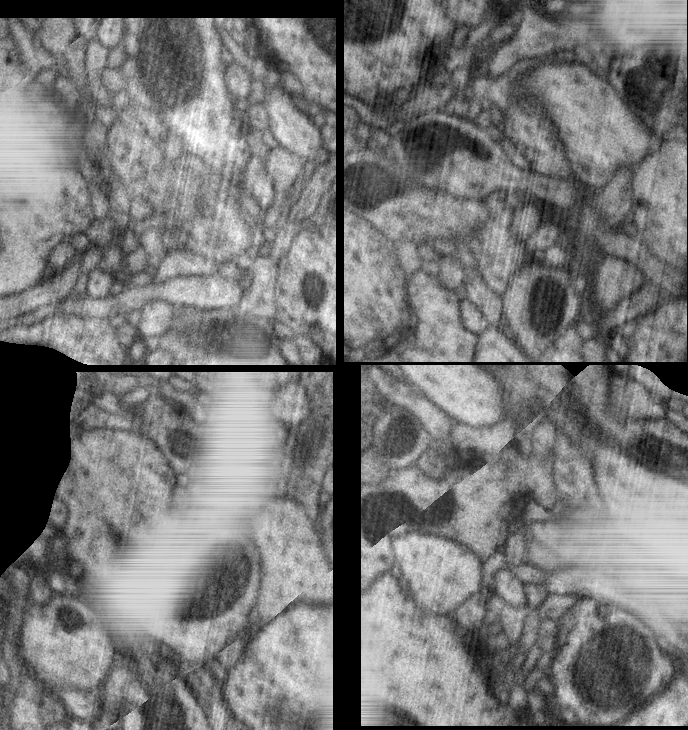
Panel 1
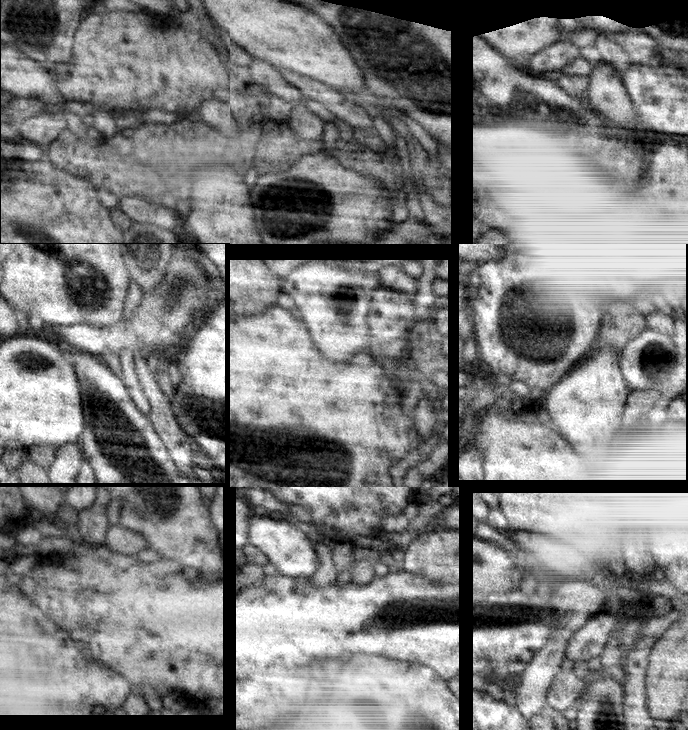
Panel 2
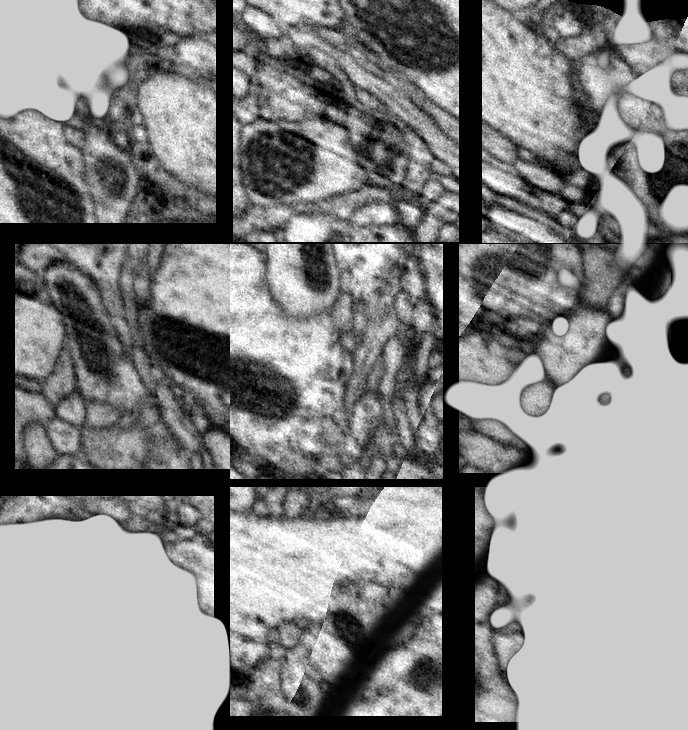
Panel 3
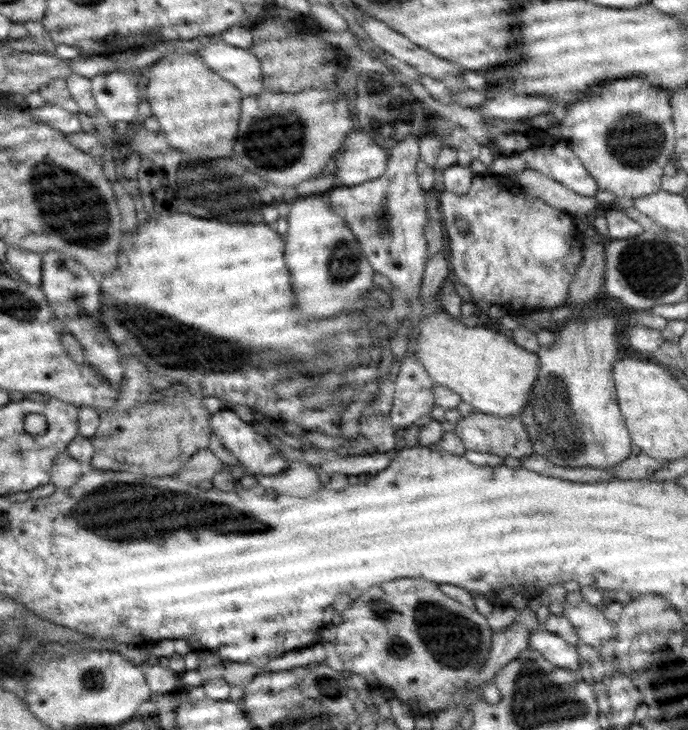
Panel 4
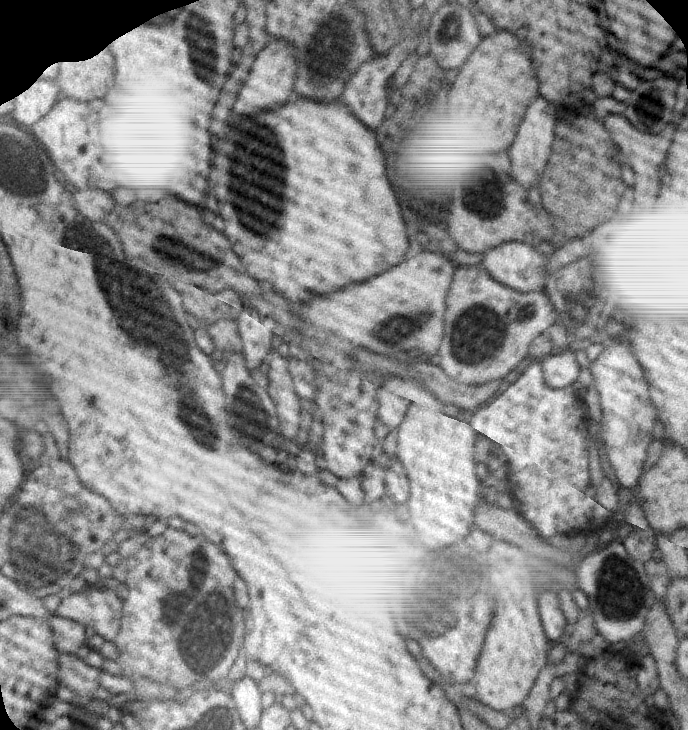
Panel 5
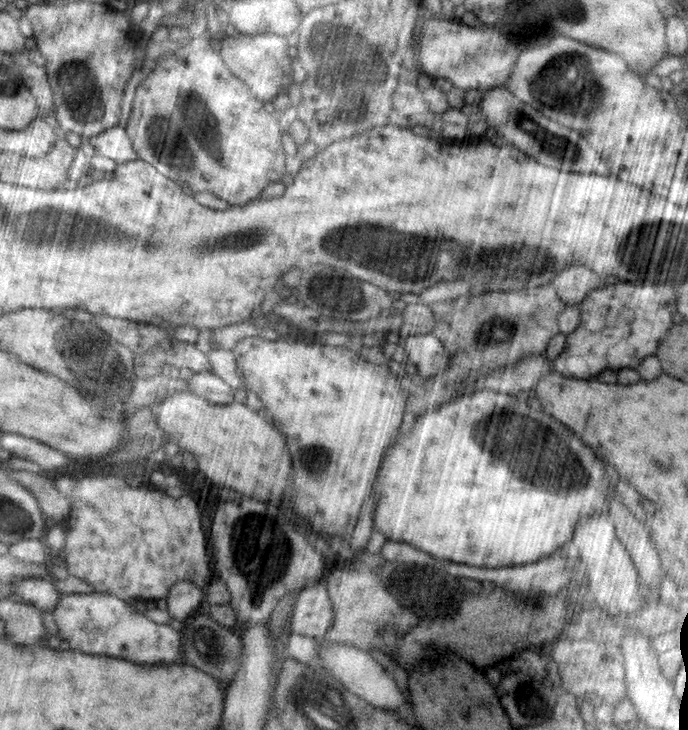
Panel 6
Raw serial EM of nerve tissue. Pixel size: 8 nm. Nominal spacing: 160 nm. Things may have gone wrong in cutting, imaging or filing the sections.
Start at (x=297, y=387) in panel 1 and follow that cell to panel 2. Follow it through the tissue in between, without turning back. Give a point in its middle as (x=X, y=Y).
(x=220, y=115)

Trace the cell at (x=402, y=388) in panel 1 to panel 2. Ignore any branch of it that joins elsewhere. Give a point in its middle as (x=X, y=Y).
(x=266, y=76)

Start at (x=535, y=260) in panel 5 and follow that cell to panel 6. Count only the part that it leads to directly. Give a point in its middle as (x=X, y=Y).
(x=313, y=614)

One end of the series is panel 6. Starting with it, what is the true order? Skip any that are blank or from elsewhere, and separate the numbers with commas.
6, 5, 4, 3, 2, 1

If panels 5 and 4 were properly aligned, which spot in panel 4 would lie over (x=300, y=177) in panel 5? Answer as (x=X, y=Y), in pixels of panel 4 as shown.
(x=154, y=293)

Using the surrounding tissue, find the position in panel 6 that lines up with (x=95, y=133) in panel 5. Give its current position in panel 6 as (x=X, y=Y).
(x=633, y=334)

